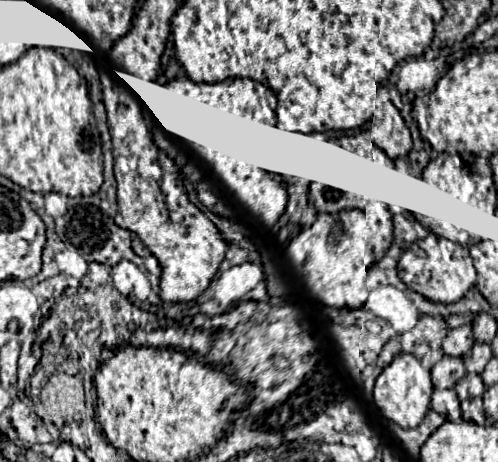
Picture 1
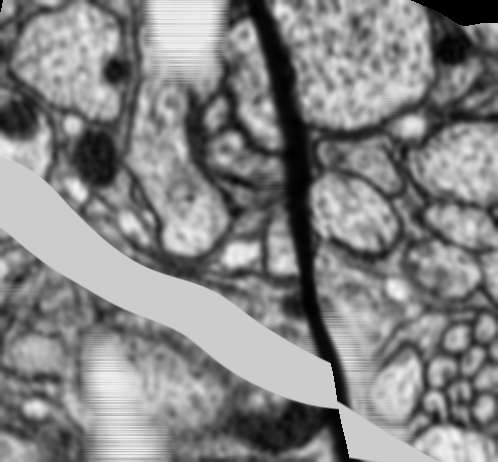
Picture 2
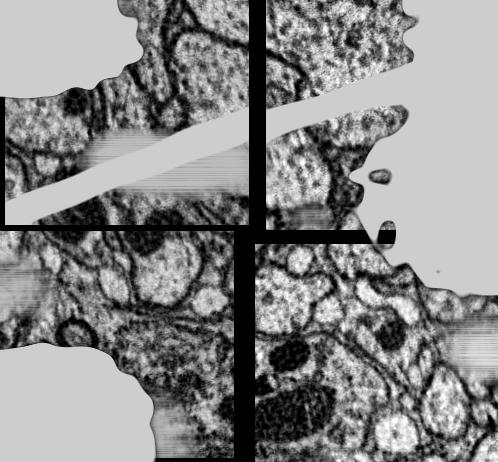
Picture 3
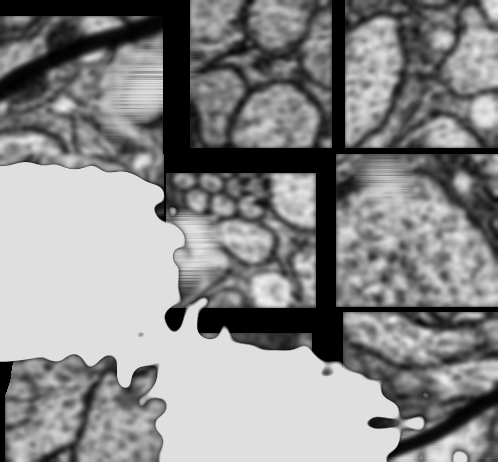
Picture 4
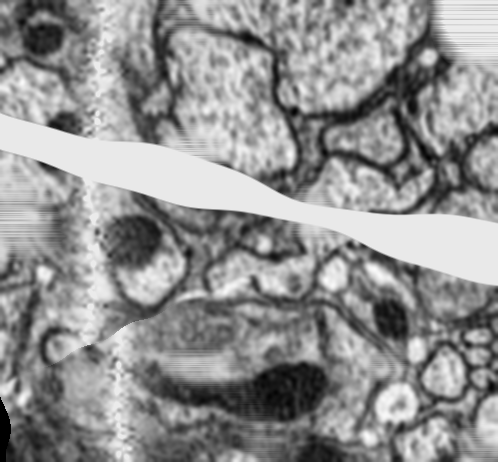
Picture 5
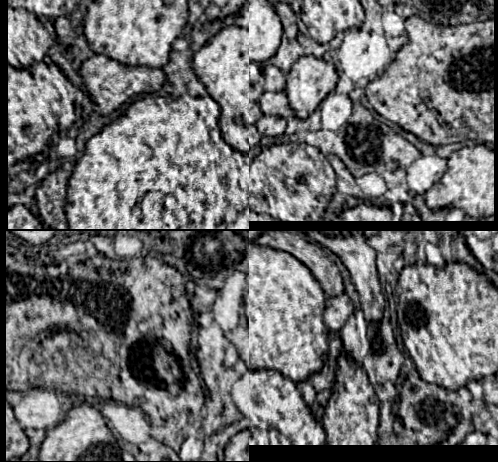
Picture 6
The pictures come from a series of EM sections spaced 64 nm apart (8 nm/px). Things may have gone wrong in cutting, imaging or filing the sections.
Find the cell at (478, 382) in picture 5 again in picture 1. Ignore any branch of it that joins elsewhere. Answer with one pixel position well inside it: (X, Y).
(446, 403)

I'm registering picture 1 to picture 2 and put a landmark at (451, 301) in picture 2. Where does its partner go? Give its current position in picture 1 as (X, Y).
(446, 308)

